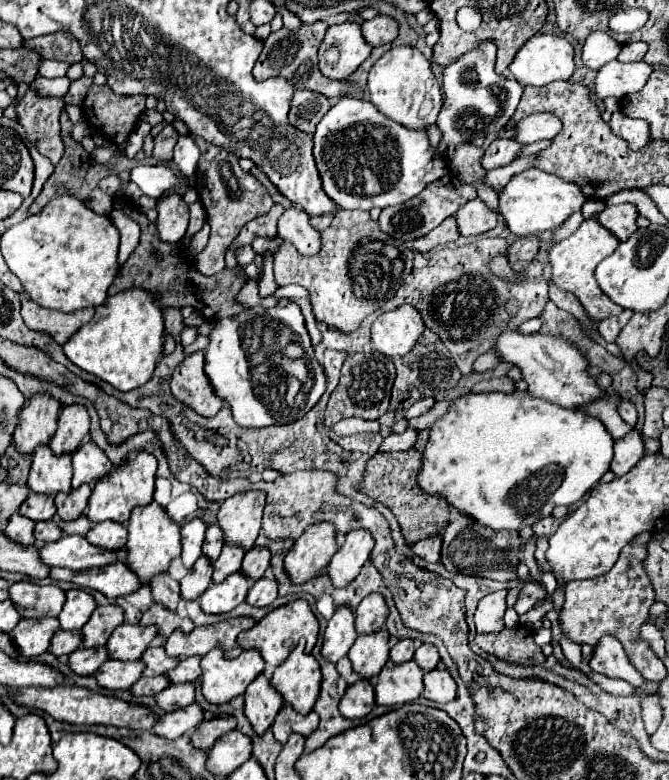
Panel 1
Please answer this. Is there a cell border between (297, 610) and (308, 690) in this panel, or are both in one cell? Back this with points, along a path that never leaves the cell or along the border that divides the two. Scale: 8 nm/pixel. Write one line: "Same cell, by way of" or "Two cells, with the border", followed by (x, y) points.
Two cells, with the border (276, 667), (280, 666), (287, 659), (287, 656), (293, 652), (302, 640), (306, 641), (305, 650), (311, 653)

